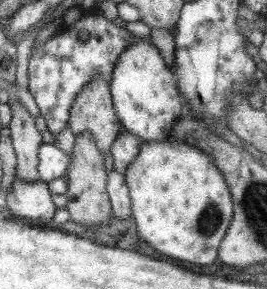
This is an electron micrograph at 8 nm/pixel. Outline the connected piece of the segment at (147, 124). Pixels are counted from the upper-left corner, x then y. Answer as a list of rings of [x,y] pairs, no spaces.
[[[136,38],[135,42],[122,52],[111,72],[111,92],[114,109],[124,130],[144,141],[162,141],[171,138],[169,132],[181,118],[181,96],[175,78],[167,68],[163,56],[151,41]]]

